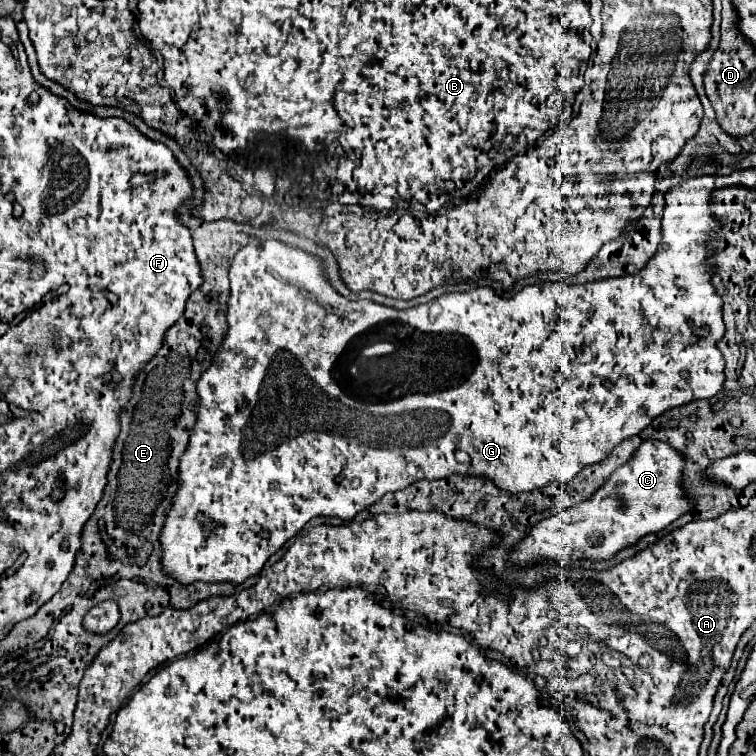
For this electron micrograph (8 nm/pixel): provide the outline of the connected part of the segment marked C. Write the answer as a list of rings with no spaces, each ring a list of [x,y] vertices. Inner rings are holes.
[[[645,440],[633,458],[615,470],[593,498],[537,524],[529,532],[529,538],[515,546],[509,562],[529,564],[539,556],[557,558],[561,564],[573,564],[579,558],[609,560],[617,550],[633,546],[645,534],[663,530],[691,508],[679,484],[683,466],[681,456],[669,444]]]

